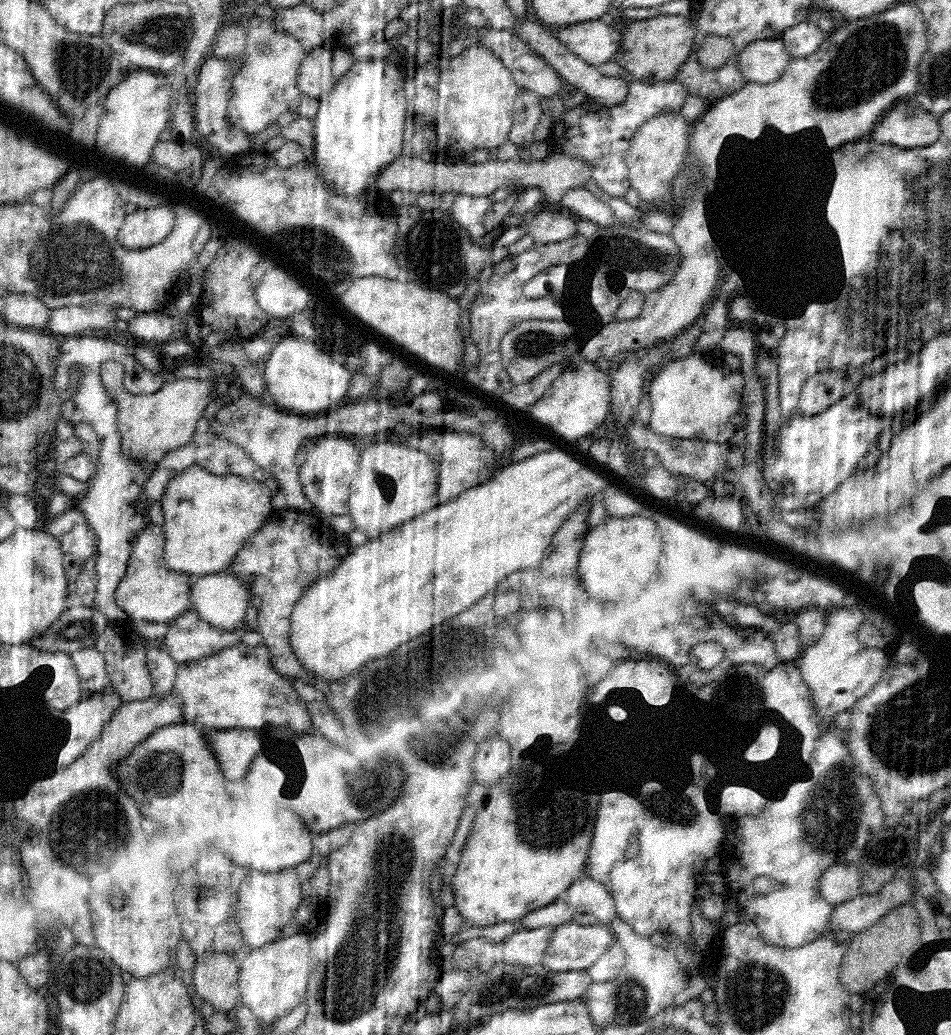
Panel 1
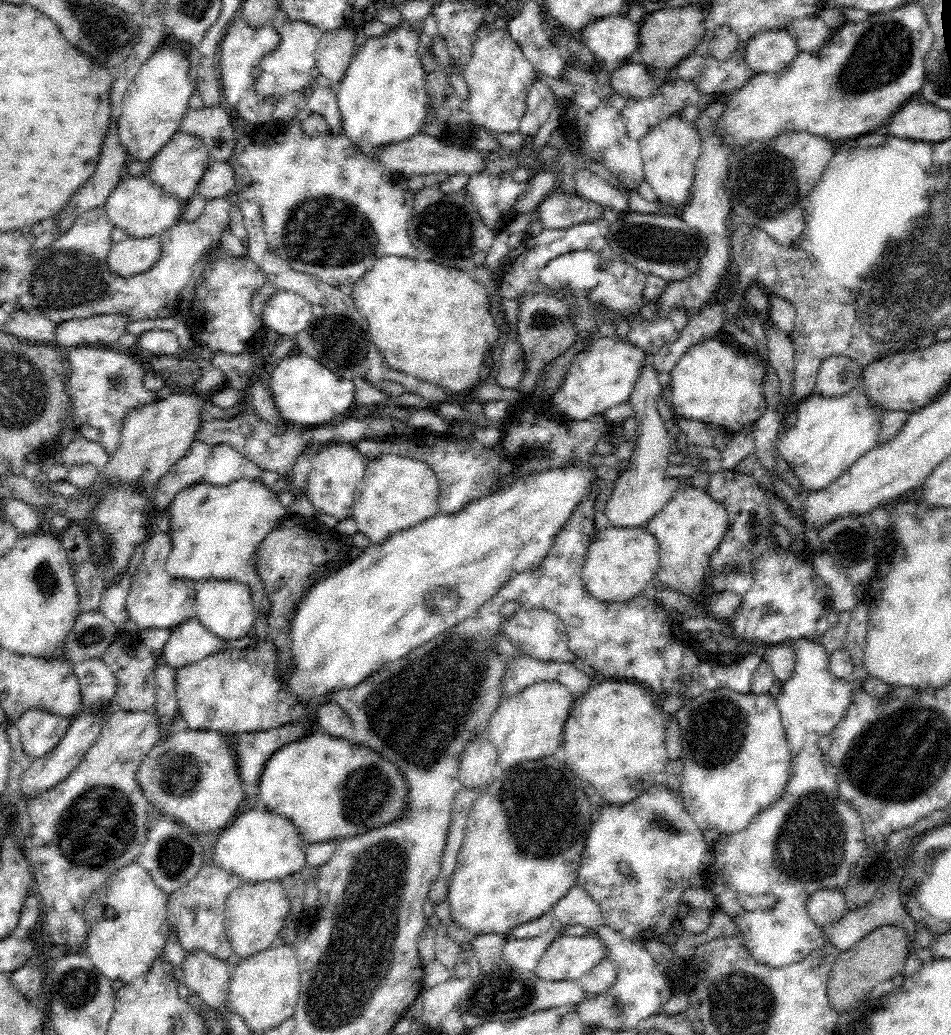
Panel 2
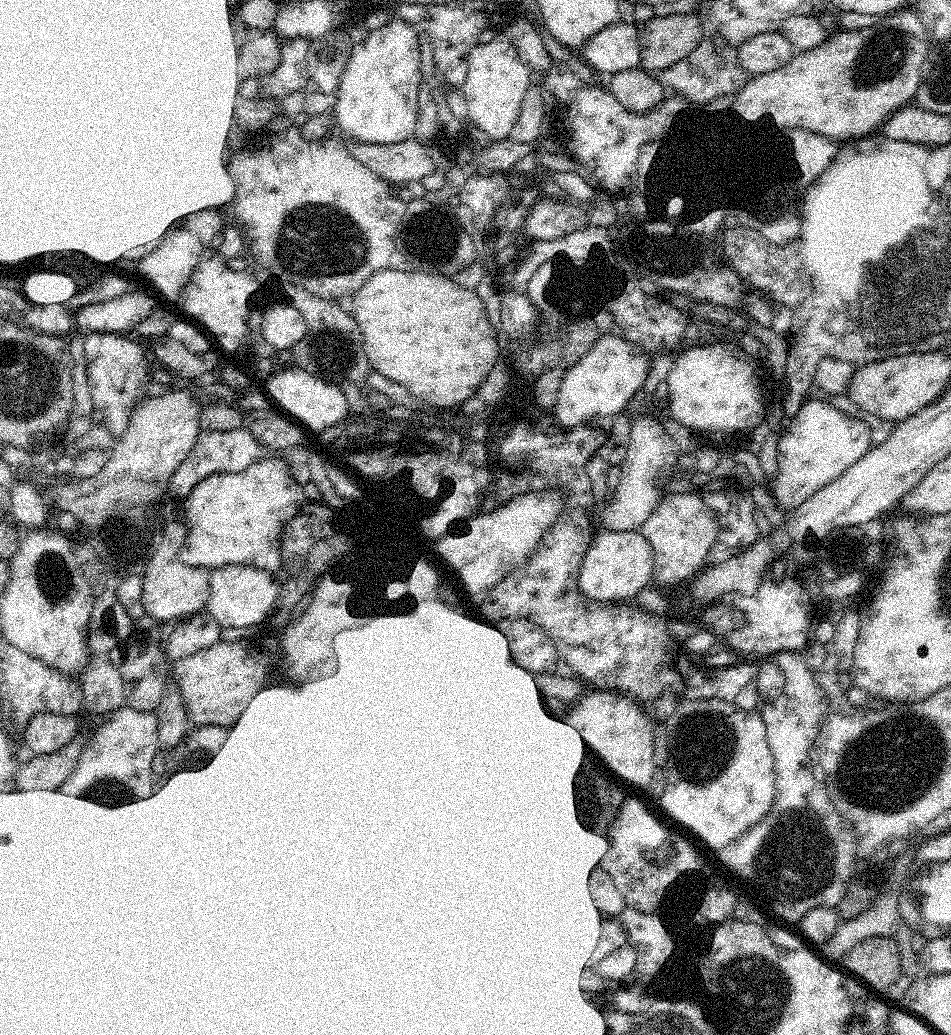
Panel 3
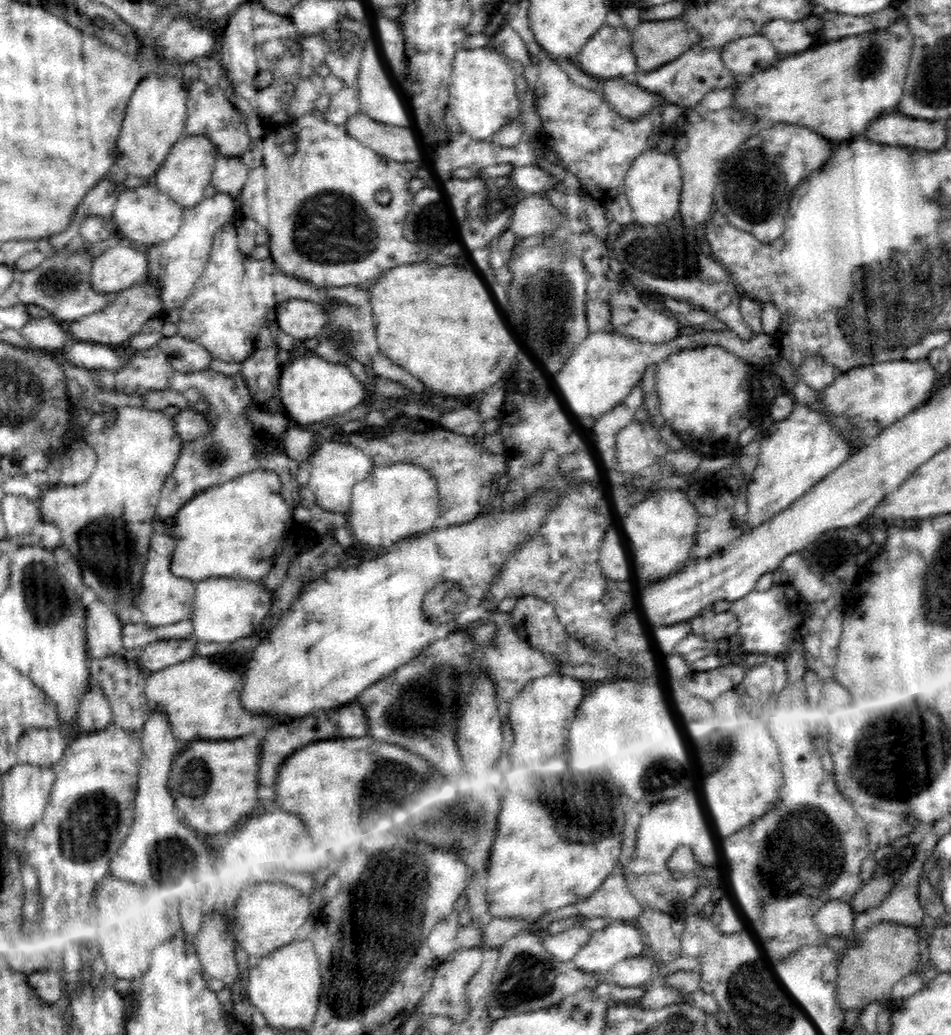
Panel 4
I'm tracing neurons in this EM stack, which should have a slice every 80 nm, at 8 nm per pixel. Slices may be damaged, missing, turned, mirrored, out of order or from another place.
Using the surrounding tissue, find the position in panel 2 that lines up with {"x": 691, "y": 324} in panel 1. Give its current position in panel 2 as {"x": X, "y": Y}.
{"x": 707, "y": 309}

